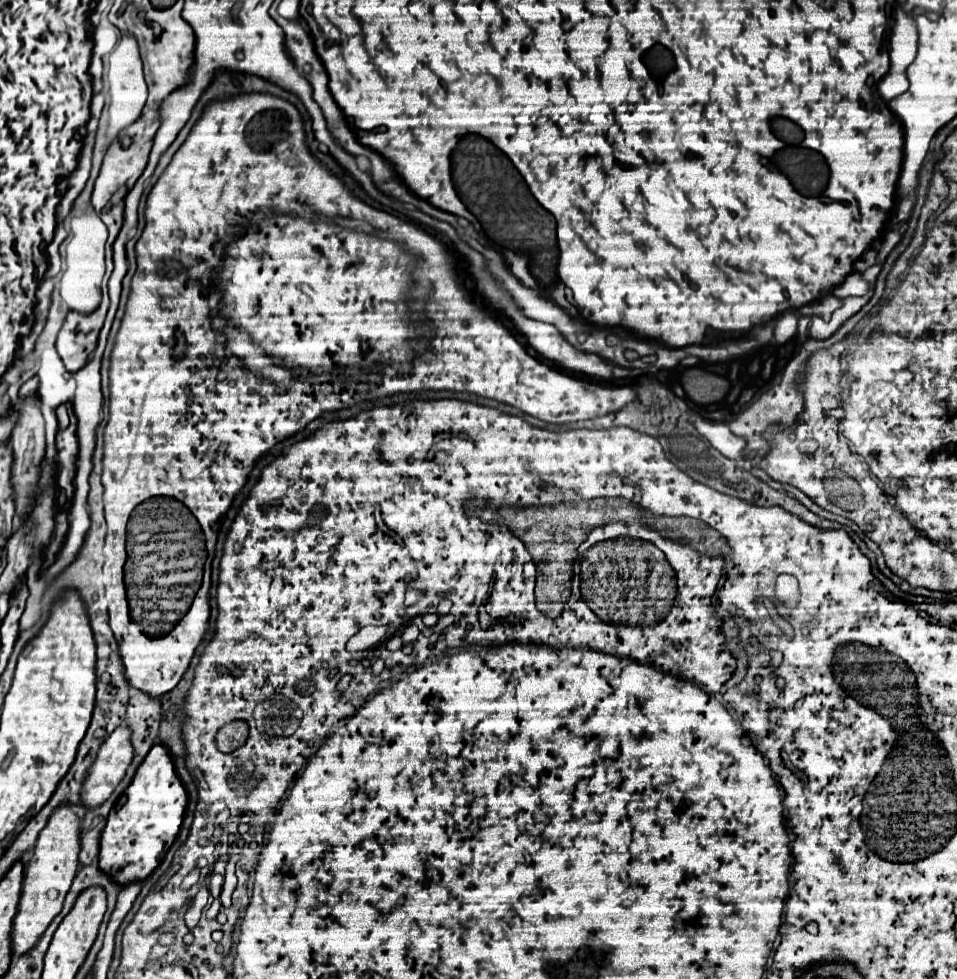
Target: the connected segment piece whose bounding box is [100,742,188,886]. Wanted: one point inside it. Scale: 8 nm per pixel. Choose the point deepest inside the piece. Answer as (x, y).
(156, 798)

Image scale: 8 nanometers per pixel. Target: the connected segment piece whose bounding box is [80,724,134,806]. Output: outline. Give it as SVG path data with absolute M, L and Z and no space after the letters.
M122 724L100 746L98 758L92 764L84 780L84 788L80 792L82 802L86 806L100 806L100 802L106 802L114 788L124 778L124 772L134 756L130 738L132 738L130 726Z

